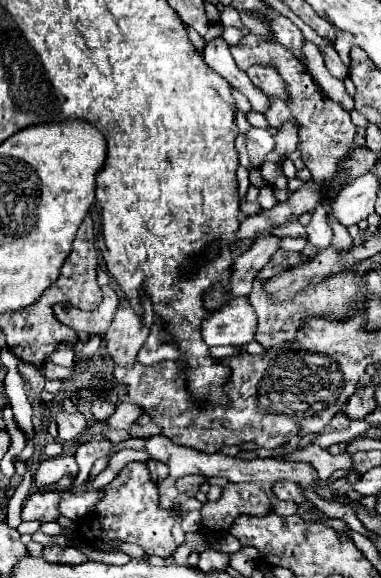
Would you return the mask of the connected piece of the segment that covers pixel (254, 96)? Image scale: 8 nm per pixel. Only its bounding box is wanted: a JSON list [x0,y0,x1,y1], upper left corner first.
[204,38,268,114]

